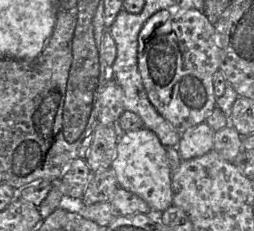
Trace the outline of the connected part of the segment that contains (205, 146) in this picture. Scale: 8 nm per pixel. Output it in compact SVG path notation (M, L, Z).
M200 123L181 134L176 146L180 158L189 160L200 157L213 149L215 131L206 123Z

